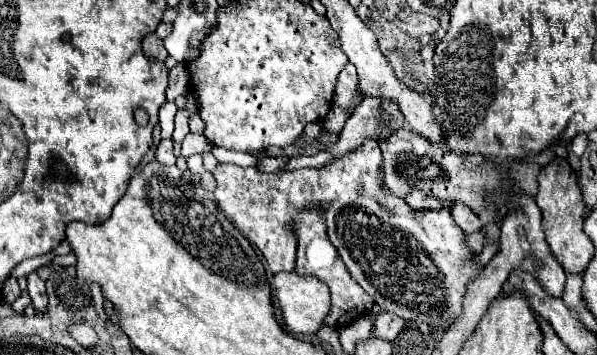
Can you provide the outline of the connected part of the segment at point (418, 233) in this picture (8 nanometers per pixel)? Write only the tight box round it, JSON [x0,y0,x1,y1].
[213,139,479,329]

